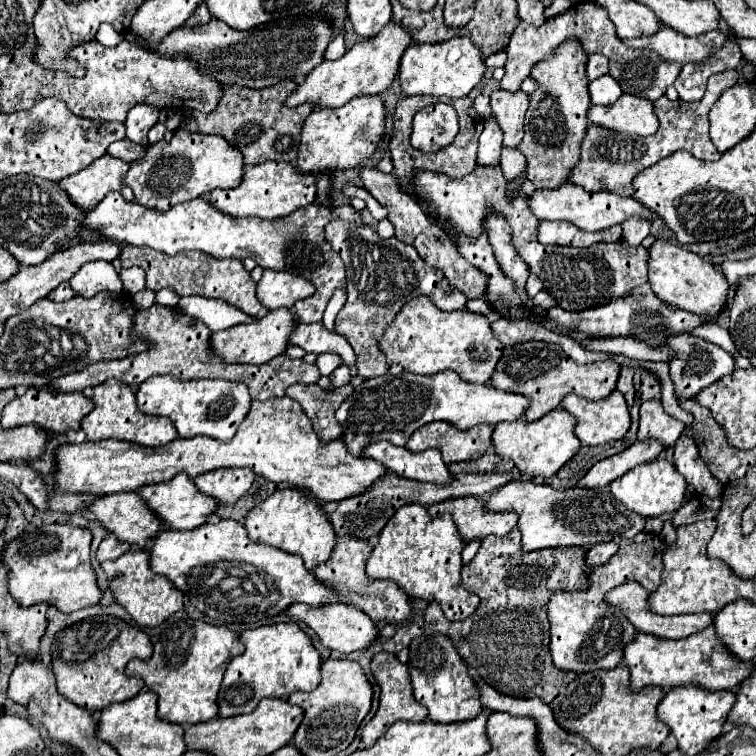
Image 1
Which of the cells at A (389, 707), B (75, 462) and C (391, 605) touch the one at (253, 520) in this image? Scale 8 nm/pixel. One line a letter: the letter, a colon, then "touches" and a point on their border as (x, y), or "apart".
A: apart
B: touches (305, 492)
C: touches (329, 557)

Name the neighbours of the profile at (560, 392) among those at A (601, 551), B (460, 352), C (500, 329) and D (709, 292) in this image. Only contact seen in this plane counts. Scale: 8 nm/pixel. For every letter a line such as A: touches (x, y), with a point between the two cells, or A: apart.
A: apart
B: touches (496, 364)
C: touches (531, 341)
D: apart

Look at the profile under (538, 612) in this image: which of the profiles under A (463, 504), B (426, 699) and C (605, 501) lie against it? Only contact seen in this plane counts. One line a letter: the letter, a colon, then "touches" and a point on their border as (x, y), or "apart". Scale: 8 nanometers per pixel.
A: touches (499, 535)
B: touches (455, 648)
C: touches (545, 547)

